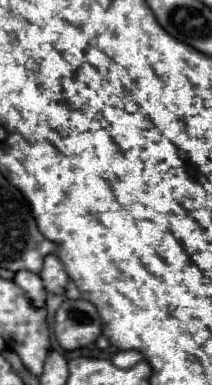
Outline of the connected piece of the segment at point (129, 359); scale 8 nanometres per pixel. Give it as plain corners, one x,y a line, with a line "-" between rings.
118,351
112,357
112,363
118,365
120,369
128,369
128,367
136,365
138,361
142,361
142,353
140,351

